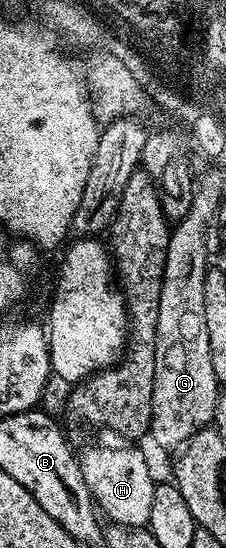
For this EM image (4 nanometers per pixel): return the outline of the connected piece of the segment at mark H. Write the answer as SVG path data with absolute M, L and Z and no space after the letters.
M124 445L128 447L88 447L83 452L79 452L78 458L82 477L92 494L92 501L96 504L99 514L105 520L126 525L127 527L147 528L150 521L150 505L154 505L154 493L156 483L152 479L152 471L148 468L148 463L144 460L142 452L136 445Z

